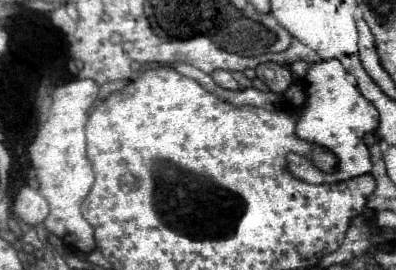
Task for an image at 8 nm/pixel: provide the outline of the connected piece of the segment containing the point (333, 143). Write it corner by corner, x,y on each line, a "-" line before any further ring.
326,60
312,64
306,78
306,104
298,112
298,124
296,124
296,136
300,140
308,140
312,144
318,144
326,150
330,150
336,158
336,170
334,172
322,172
318,166
312,164
310,158
300,156
300,154
288,154
288,170
310,184
332,184
332,182
342,182
350,180
362,174
368,174
372,164
370,164
370,154
364,144
364,134
376,130
378,126
378,112
376,108
358,92
354,84
346,80
344,66
338,60

